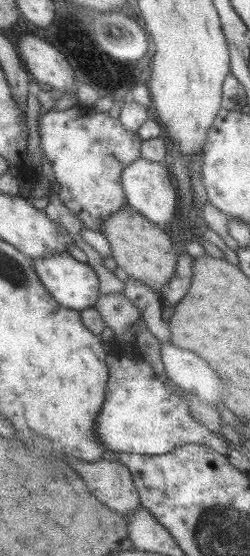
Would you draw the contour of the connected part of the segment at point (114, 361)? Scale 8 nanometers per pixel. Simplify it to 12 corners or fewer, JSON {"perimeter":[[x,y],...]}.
{"perimeter":[[116,343],[95,437],[145,456],[232,447]]}

